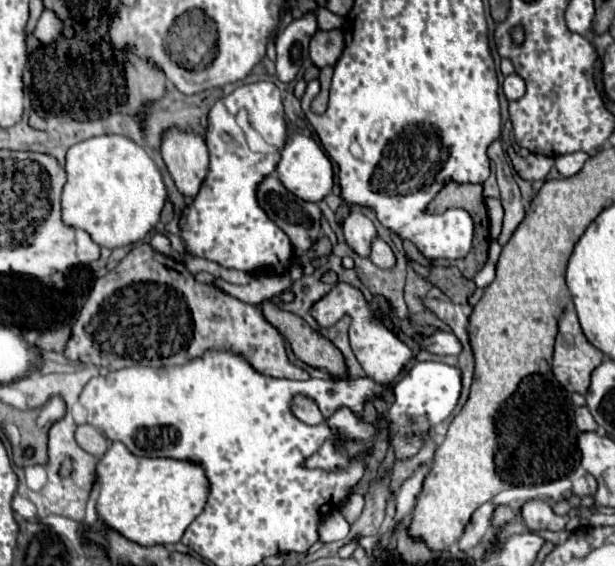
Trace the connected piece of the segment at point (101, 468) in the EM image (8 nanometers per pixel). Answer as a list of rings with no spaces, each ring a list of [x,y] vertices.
[[[114,443],[96,465],[100,495],[96,511],[102,523],[138,545],[174,545],[188,525],[202,513],[208,497],[208,479],[200,465],[176,459],[146,459]]]

